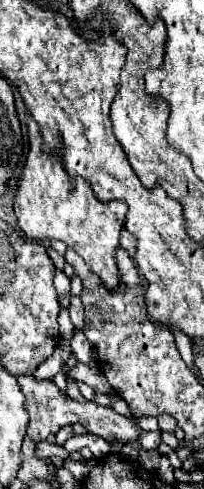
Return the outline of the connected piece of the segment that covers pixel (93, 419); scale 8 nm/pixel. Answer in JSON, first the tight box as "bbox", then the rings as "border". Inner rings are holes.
{"bbox":[18,375,140,443],"border":[[[18,375],[18,385],[20,391],[26,397],[26,411],[30,415],[30,425],[28,425],[28,437],[32,441],[44,441],[48,435],[58,433],[64,425],[74,425],[80,423],[84,425],[90,433],[106,439],[108,443],[112,441],[120,441],[120,443],[134,443],[138,441],[140,433],[138,427],[134,425],[132,419],[118,415],[114,409],[108,407],[100,407],[96,403],[90,401],[74,401],[72,397],[68,397],[64,391],[60,391],[54,381],[36,381],[34,377],[26,377],[26,375]]]}

